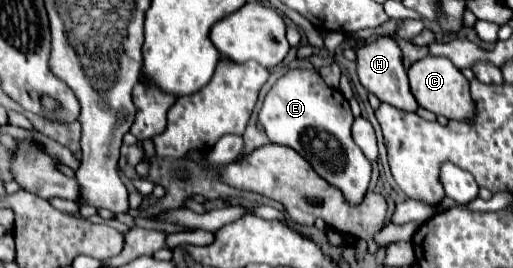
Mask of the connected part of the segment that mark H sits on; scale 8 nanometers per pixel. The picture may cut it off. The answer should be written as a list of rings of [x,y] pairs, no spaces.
[[[378,37],[376,41],[370,41],[356,49],[358,55],[358,77],[360,83],[366,87],[366,91],[378,95],[382,103],[392,103],[394,107],[404,107],[404,111],[416,111],[418,103],[410,91],[408,75],[400,59],[400,47],[394,37]]]

